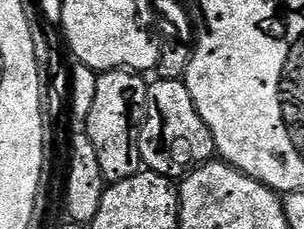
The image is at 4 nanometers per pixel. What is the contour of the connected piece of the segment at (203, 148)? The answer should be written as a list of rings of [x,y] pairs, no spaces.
[[[160,78],[149,85],[148,111],[142,124],[140,147],[144,166],[173,180],[183,179],[185,174],[191,174],[217,157],[214,136],[210,128],[206,128],[206,120],[198,116],[198,108],[194,108],[194,100],[183,81]]]

